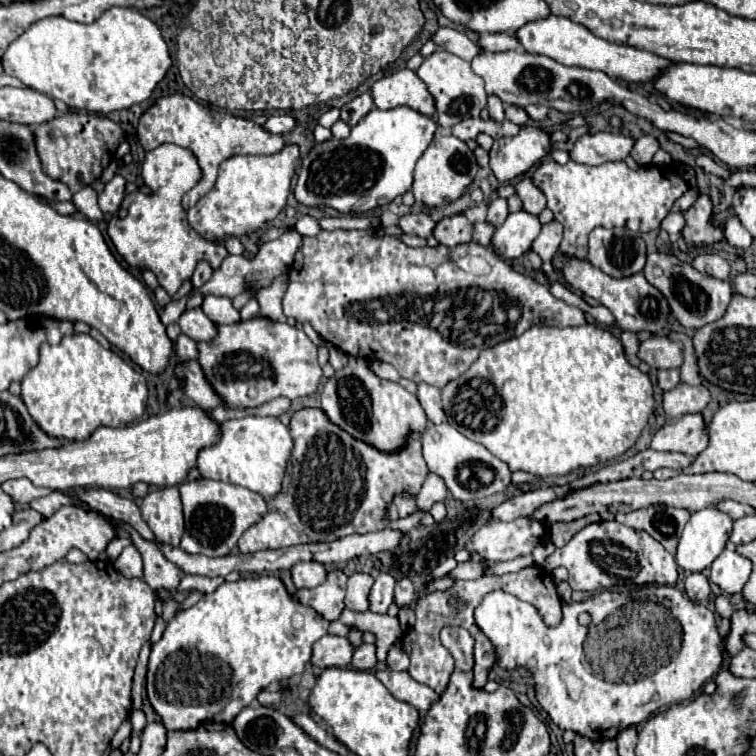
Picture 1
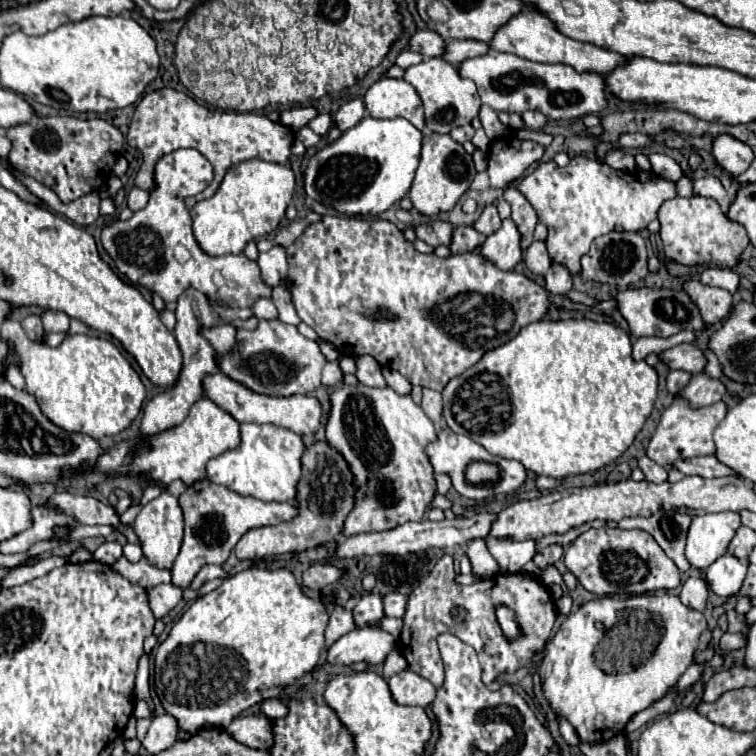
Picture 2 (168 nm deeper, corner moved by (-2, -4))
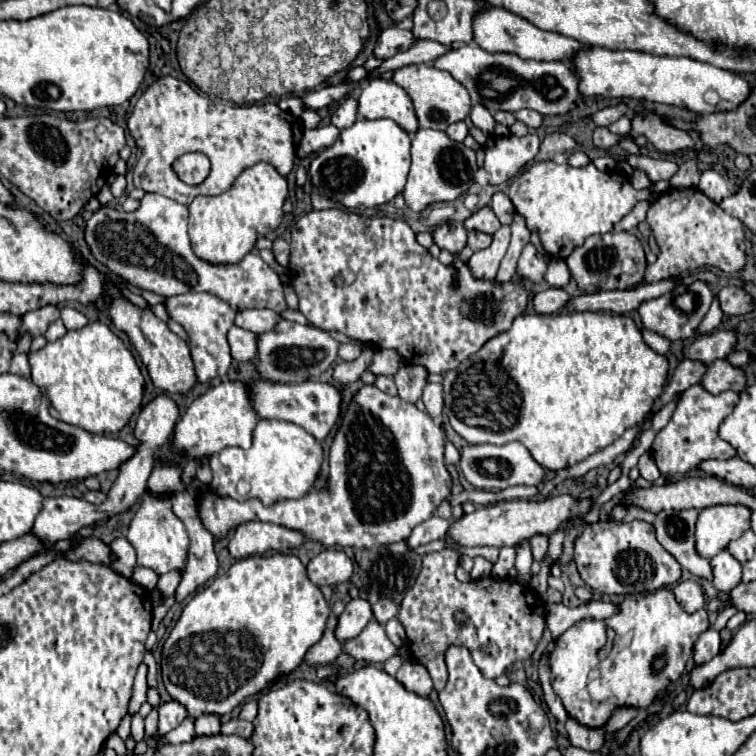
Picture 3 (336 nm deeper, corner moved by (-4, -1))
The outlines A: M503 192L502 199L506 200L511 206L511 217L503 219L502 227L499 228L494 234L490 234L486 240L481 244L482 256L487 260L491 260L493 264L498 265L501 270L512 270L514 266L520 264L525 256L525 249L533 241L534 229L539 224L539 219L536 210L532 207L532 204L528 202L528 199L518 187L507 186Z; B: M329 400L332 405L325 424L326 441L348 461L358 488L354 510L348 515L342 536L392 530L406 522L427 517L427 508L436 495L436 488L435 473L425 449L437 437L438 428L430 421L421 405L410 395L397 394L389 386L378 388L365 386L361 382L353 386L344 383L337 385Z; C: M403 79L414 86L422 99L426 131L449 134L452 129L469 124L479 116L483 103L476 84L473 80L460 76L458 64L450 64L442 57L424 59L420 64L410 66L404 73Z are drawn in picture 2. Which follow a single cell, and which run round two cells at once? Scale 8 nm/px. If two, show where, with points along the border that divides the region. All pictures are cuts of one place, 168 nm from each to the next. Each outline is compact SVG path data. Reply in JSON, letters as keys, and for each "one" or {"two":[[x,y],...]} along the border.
{"A":{"two":[[511,217],[521,234],[521,248],[523,250]]},"B":"one","C":"one"}

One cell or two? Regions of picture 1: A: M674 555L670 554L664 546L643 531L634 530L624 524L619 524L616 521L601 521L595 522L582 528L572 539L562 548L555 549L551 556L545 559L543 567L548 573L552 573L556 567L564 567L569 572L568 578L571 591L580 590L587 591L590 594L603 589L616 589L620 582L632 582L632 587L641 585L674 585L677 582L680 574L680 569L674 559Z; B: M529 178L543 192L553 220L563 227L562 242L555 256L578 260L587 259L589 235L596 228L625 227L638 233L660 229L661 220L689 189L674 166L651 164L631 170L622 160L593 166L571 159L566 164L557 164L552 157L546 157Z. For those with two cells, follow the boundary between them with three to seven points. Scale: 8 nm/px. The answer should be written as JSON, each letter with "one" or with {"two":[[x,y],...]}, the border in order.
{"A":"one","B":"one"}

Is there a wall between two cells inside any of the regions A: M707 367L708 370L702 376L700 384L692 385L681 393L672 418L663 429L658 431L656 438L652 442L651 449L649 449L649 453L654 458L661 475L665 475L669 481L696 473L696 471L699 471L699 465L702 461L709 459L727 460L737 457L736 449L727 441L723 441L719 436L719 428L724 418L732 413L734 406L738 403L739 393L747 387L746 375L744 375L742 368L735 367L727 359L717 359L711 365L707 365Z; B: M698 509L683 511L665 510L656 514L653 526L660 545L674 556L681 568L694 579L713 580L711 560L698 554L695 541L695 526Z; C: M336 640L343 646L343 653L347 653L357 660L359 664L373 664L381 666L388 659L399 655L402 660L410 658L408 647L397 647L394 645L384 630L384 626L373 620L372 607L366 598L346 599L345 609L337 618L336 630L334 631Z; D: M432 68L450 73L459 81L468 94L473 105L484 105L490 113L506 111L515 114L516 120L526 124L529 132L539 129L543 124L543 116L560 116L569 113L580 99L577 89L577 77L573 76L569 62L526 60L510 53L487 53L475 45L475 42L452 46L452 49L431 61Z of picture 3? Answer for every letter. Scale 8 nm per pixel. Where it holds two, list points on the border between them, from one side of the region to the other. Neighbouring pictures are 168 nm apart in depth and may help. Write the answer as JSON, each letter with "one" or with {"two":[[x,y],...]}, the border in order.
{"A":{"two":[[700,384],[713,394],[728,389],[734,390],[738,394]]},"B":"one","C":{"two":[[372,620],[355,637],[342,645]]},"D":{"two":[[515,114],[520,108],[524,107],[536,110],[543,115]]}}

